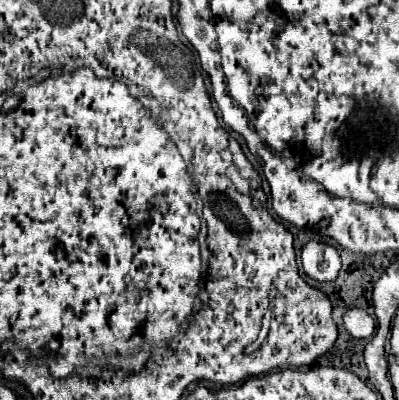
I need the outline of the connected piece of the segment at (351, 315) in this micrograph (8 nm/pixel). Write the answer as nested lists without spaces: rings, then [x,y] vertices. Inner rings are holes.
[[[350,308],[344,314],[344,328],[356,340],[366,340],[374,334],[374,320],[362,308]]]

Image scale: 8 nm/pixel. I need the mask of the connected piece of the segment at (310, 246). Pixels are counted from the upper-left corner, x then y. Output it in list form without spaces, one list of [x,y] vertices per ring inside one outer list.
[[[310,240],[302,250],[302,270],[308,278],[316,282],[334,282],[340,272],[340,256],[336,248],[324,242]]]

